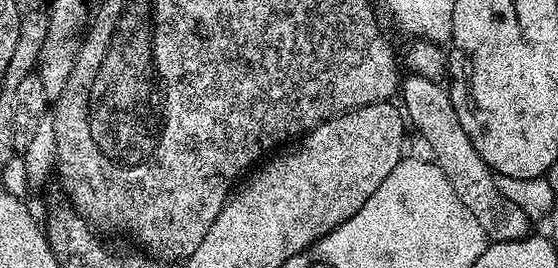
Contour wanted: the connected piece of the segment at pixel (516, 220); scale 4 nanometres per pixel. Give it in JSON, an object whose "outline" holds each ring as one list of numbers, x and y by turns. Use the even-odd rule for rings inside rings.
{"outline":[[413,74,401,81,400,84,400,104,405,115,412,123,412,128,419,132,426,139,426,144,430,147,429,155,433,163,448,178,452,190,476,214,476,222,484,226,487,237,491,241,495,240,523,240,525,236,531,235,532,221,529,216,520,210,504,194,500,194,496,183,495,173,490,171,490,167,480,158,476,146,464,134,464,126,460,126,460,118,456,118,456,106,452,106,450,93,445,87,438,85,437,79,426,74]]}

